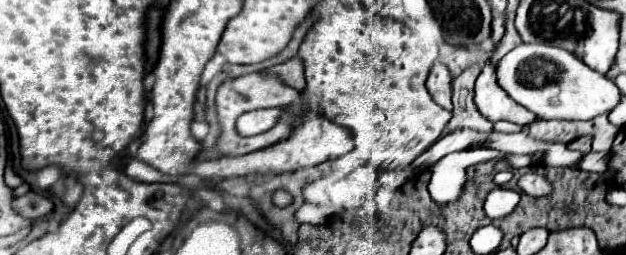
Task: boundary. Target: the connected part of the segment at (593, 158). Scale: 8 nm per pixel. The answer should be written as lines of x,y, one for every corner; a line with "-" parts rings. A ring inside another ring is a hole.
590,151
588,155
584,155
580,169
592,171
592,173
606,173
608,161
610,161
610,153

